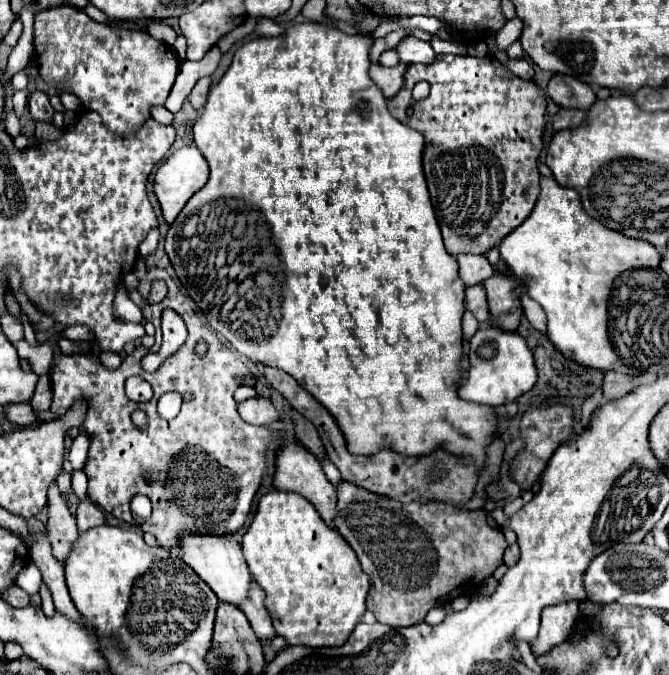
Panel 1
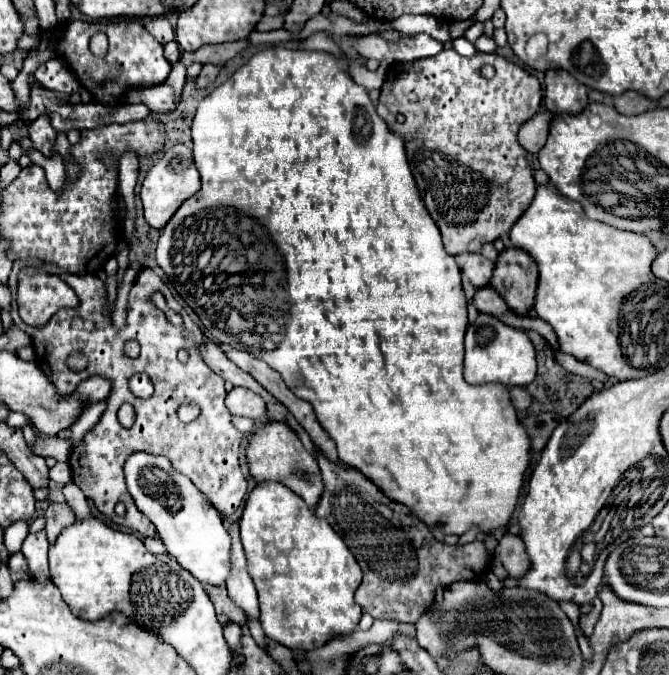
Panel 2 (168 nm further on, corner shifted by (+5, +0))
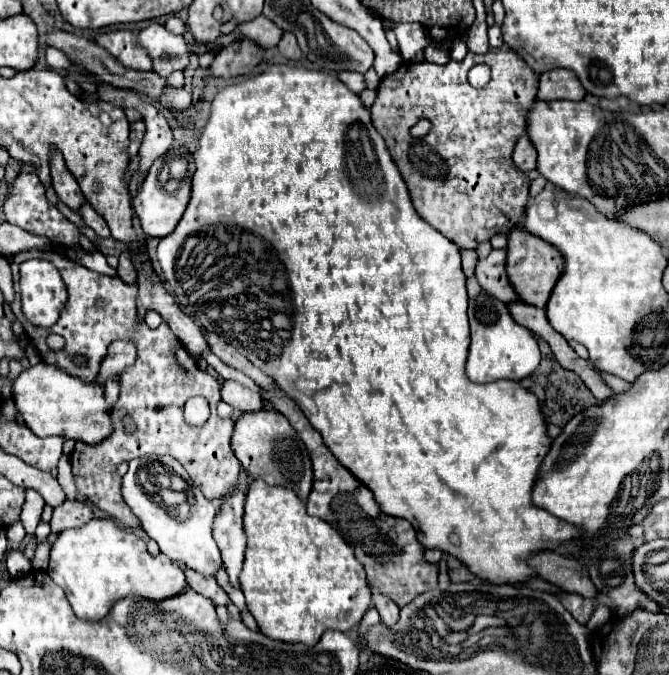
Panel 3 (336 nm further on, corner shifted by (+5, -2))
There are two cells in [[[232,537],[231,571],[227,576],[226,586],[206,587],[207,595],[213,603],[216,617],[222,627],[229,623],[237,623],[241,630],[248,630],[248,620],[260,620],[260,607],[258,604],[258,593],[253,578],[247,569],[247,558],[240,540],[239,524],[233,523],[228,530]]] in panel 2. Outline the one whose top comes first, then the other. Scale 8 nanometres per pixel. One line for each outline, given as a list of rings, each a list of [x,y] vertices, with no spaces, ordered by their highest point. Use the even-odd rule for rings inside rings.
[[[239,524],[228,530],[232,537],[231,571],[227,576],[228,597],[245,613],[248,620],[260,620],[258,593],[247,569],[247,558],[240,540]]]
[[[226,586],[206,587],[206,591],[222,627],[226,627],[229,623],[237,623],[241,630],[248,630],[248,619],[242,609],[228,597]]]

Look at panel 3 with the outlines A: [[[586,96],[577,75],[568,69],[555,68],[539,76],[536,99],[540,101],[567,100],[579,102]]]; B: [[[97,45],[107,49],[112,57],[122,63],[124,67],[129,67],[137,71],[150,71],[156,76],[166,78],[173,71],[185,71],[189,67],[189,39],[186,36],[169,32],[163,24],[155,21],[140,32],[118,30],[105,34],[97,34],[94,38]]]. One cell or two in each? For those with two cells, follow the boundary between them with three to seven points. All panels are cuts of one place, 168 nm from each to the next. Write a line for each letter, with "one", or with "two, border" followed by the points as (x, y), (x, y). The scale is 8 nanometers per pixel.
A: one
B: two, border (138, 32), (135, 41), (151, 58), (152, 69)

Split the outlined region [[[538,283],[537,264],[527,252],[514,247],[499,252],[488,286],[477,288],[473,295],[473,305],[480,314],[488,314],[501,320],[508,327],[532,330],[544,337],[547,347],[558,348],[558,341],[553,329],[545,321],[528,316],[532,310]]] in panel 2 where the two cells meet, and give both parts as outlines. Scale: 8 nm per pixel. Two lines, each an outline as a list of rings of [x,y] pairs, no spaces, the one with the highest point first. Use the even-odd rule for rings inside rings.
[[[514,247],[499,252],[488,287],[498,293],[515,315],[528,316],[538,283],[537,264],[527,252]]]
[[[491,287],[477,288],[473,295],[473,305],[480,314],[488,314],[501,320],[508,327],[532,330],[544,337],[547,347],[558,348],[558,341],[553,329],[545,321],[529,316],[515,315],[503,298]]]

